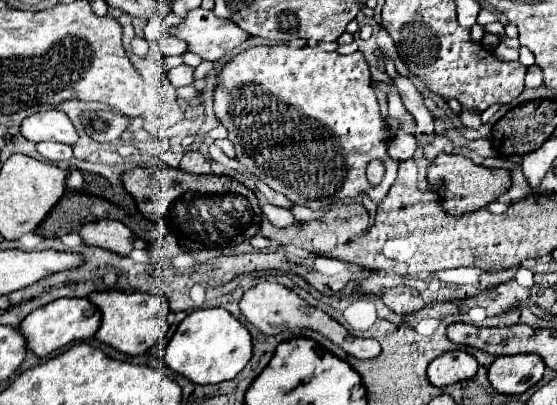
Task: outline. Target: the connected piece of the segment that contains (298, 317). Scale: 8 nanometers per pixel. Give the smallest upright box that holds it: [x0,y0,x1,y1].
[239,282,381,360]

